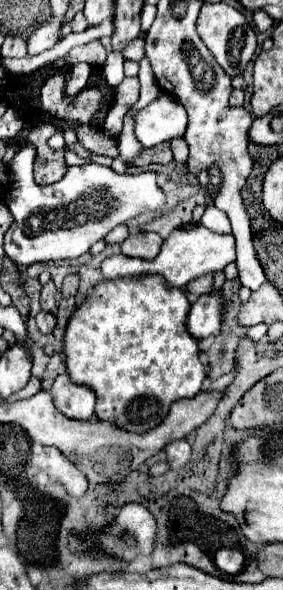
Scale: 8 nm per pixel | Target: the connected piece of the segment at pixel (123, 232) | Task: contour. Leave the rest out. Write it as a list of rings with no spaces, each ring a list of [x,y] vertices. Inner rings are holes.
[[[117,226],[111,234],[105,236],[105,240],[109,244],[121,244],[121,242],[125,242],[125,238],[129,238],[129,228],[127,226]]]

